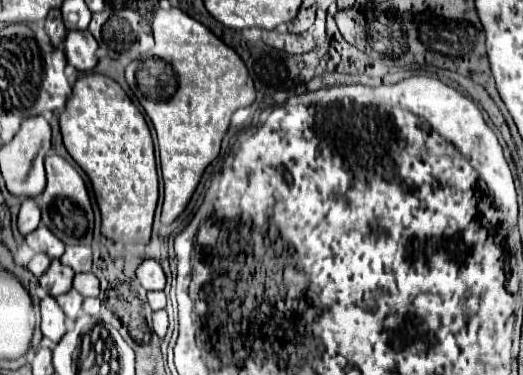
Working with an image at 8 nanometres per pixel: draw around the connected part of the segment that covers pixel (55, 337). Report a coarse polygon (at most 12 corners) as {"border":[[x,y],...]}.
{"border":[[52,296],[40,300],[42,334],[56,344],[66,334]]}

